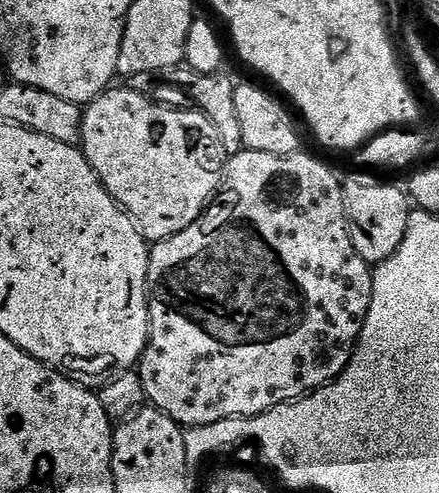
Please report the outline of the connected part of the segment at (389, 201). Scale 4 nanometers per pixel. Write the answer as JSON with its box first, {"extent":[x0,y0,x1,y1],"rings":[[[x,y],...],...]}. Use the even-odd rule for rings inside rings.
{"extent":[343,172,411,267],"rings":[[[372,172],[353,173],[343,181],[345,190],[345,210],[349,216],[349,224],[353,231],[353,246],[370,266],[376,267],[391,259],[395,251],[403,243],[409,230],[409,214],[411,202],[404,188],[392,185],[389,181],[380,181],[372,177]]]}

